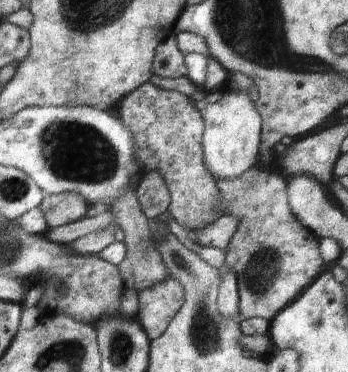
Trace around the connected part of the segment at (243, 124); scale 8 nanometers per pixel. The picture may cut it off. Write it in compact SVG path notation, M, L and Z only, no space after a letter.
M225 87L222 90L222 98L211 104L205 101L204 91L195 92L193 106L201 110L205 121L205 166L209 168L209 174L217 178L235 180L245 170L255 167L259 158L259 146L261 146L261 119L259 111L253 108L253 102L249 100L249 94L245 90Z

